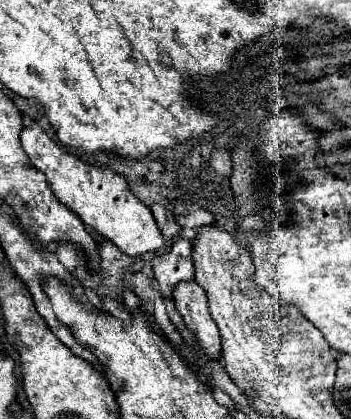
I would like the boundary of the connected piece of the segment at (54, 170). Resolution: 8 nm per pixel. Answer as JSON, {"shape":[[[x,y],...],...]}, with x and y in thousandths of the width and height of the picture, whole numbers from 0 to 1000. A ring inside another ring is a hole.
{"shape":[[[94,291],[60,315],[60,344],[94,396],[134,420],[134,439],[168,473],[168,482],[208,501],[248,544],[316,573],[362,611],[402,611],[464,592],[464,563],[430,501],[373,463],[362,434],[345,420],[322,415],[316,406],[254,396],[236,382],[219,382],[219,372],[197,368],[185,353],[151,339],[117,310],[111,291]]]}

